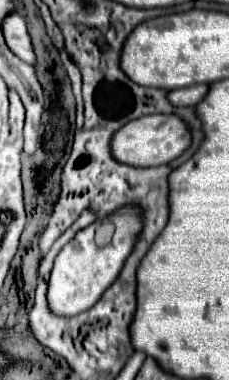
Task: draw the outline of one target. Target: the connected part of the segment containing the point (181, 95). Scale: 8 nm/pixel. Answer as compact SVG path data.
M191 85L183 89L175 89L169 93L169 101L173 105L197 105L203 101L203 95L207 95L209 85Z

